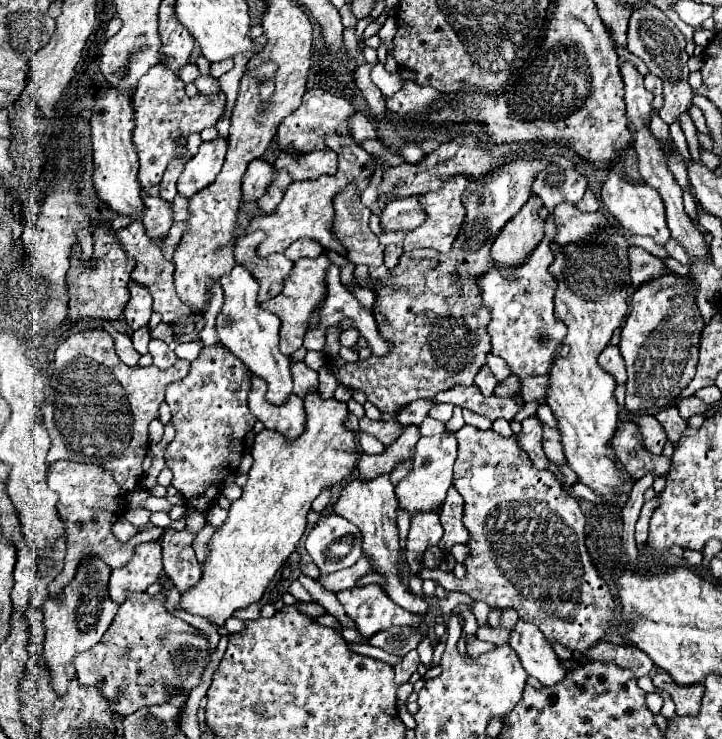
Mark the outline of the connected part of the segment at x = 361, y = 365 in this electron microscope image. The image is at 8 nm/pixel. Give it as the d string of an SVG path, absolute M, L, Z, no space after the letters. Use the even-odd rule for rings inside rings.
M515 159L509 165L487 173L479 181L471 181L467 191L463 193L465 221L463 221L463 227L459 229L457 239L453 241L451 253L445 253L445 255L435 253L431 257L423 257L423 251L409 251L409 253L405 251L399 265L393 269L391 277L387 281L373 283L377 291L375 291L375 303L373 303L371 313L377 321L377 329L381 337L393 343L387 355L383 357L371 355L369 359L347 363L339 357L339 349L341 349L339 335L343 329L339 325L333 325L327 329L325 347L321 351L325 353L325 359L331 359L329 365L333 367L333 375L341 385L363 391L367 399L375 407L379 407L379 411L387 411L387 413L393 413L397 411L397 407L405 407L417 399L433 399L437 393L447 391L455 385L473 385L475 375L487 363L487 355L491 353L491 337L487 333L491 311L485 309L481 303L481 289L477 285L477 279L495 267L491 259L491 245L497 233L503 229L503 225L511 221L519 213L519 209L527 203L533 177L545 165L547 161ZM453 275L459 277L457 283L453 281Z

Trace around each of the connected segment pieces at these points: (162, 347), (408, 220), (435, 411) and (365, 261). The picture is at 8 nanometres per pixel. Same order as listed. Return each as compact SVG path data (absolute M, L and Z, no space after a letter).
M159 339L149 341L149 353L153 357L153 365L157 365L159 369L167 369L177 361L177 355Z
M407 197L407 199L395 199L389 205L383 207L381 215L381 229L385 233L389 231L413 231L423 223L425 215L419 207L419 197Z
M447 403L436 405L430 410L428 416L440 420L446 424L452 417L454 407L454 405Z
M347 183L347 187L343 187L335 195L333 201L335 201L335 219L333 219L331 231L333 231L335 239L347 249L347 257L355 265L367 265L367 267L379 267L379 265L383 265L385 245L381 245L379 239L377 239L377 235L371 233L371 229L369 229L371 211L361 203L361 193L355 191L355 183Z

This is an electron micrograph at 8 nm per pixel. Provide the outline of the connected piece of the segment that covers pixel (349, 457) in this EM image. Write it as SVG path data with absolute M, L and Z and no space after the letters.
M317 391L307 393L305 399L305 413L307 413L307 427L305 433L295 439L295 443L283 443L275 431L261 431L255 435L253 445L253 467L249 471L249 481L243 487L243 495L231 503L229 515L225 523L213 533L209 541L209 555L203 563L203 575L199 583L185 593L181 593L181 601L177 603L177 609L183 609L191 615L205 617L209 623L223 627L229 617L237 609L245 609L251 603L257 603L265 589L269 587L275 573L283 567L283 563L289 559L289 555L295 551L305 525L307 525L307 513L311 511L313 499L327 487L333 487L335 483L343 481L357 465L359 453L357 453L357 439L355 433L349 433L343 425L347 413L347 405L335 399L323 401Z

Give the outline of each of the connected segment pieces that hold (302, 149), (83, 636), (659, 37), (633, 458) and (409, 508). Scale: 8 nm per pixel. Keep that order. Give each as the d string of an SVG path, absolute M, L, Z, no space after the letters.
M309 89L303 95L303 103L301 107L291 113L287 119L281 121L279 131L277 131L277 141L283 149L295 149L299 153L309 153L315 151L319 147L325 147L325 137L331 133L349 133L349 119L353 117L355 107L341 99L335 97L323 89Z
M83 563L83 567L79 567L77 571L75 581L67 585L67 599L63 599L63 607L59 607L59 603L51 603L51 599L47 599L43 605L43 613L45 613L43 659L51 677L49 687L57 693L57 697L63 697L67 693L69 683L75 677L75 669L71 665L73 657L97 645L103 633L107 631L109 623L113 621L113 615L117 613L115 603L107 599L109 575L111 575L111 569L103 567L103 563Z
M653 5L637 7L629 19L629 31L627 31L627 49L645 61L649 67L649 73L663 79L663 107L659 109L659 117L671 125L673 121L679 121L679 115L689 111L693 89L689 85L689 69L687 69L687 51L685 51L685 37L681 31L673 25L673 21L667 19L663 11L659 11Z
M619 421L617 431L611 439L611 449L633 481L641 479L647 473L651 473L653 477L665 477L671 469L669 459L651 455L643 447L643 441L639 439L639 429L633 423Z
M433 435L433 437L421 437L415 445L415 457L413 467L405 479L401 479L395 485L395 495L399 499L399 509L409 513L413 517L415 513L427 513L427 511L439 511L439 507L445 503L447 491L453 481L453 463L455 463L455 435Z

